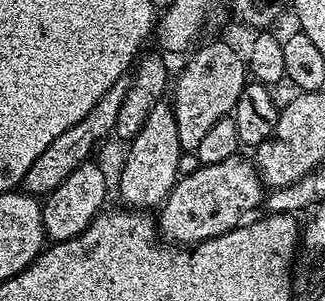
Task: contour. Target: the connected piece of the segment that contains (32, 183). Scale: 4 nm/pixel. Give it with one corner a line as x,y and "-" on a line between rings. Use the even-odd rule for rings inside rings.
126,78
118,79
109,89
109,93
105,93
105,97
101,97
101,101
97,101
97,105
93,105
93,109
89,109
89,113
85,113
85,117
81,117
81,121
77,121
77,125
73,125
73,129
65,129
65,133
61,133
61,137
56,137
49,144
49,149
45,149
45,153
41,153
41,157
37,157
37,161
33,161
33,165
29,165
29,173
25,173
21,184
22,190
26,191
28,195
46,197
53,189
57,189
67,180
69,173
73,173
73,169
88,162
94,156
91,154
94,153
95,146
106,135
110,136
114,132
117,125
117,113
121,113
121,105
125,105
127,100
128,86

